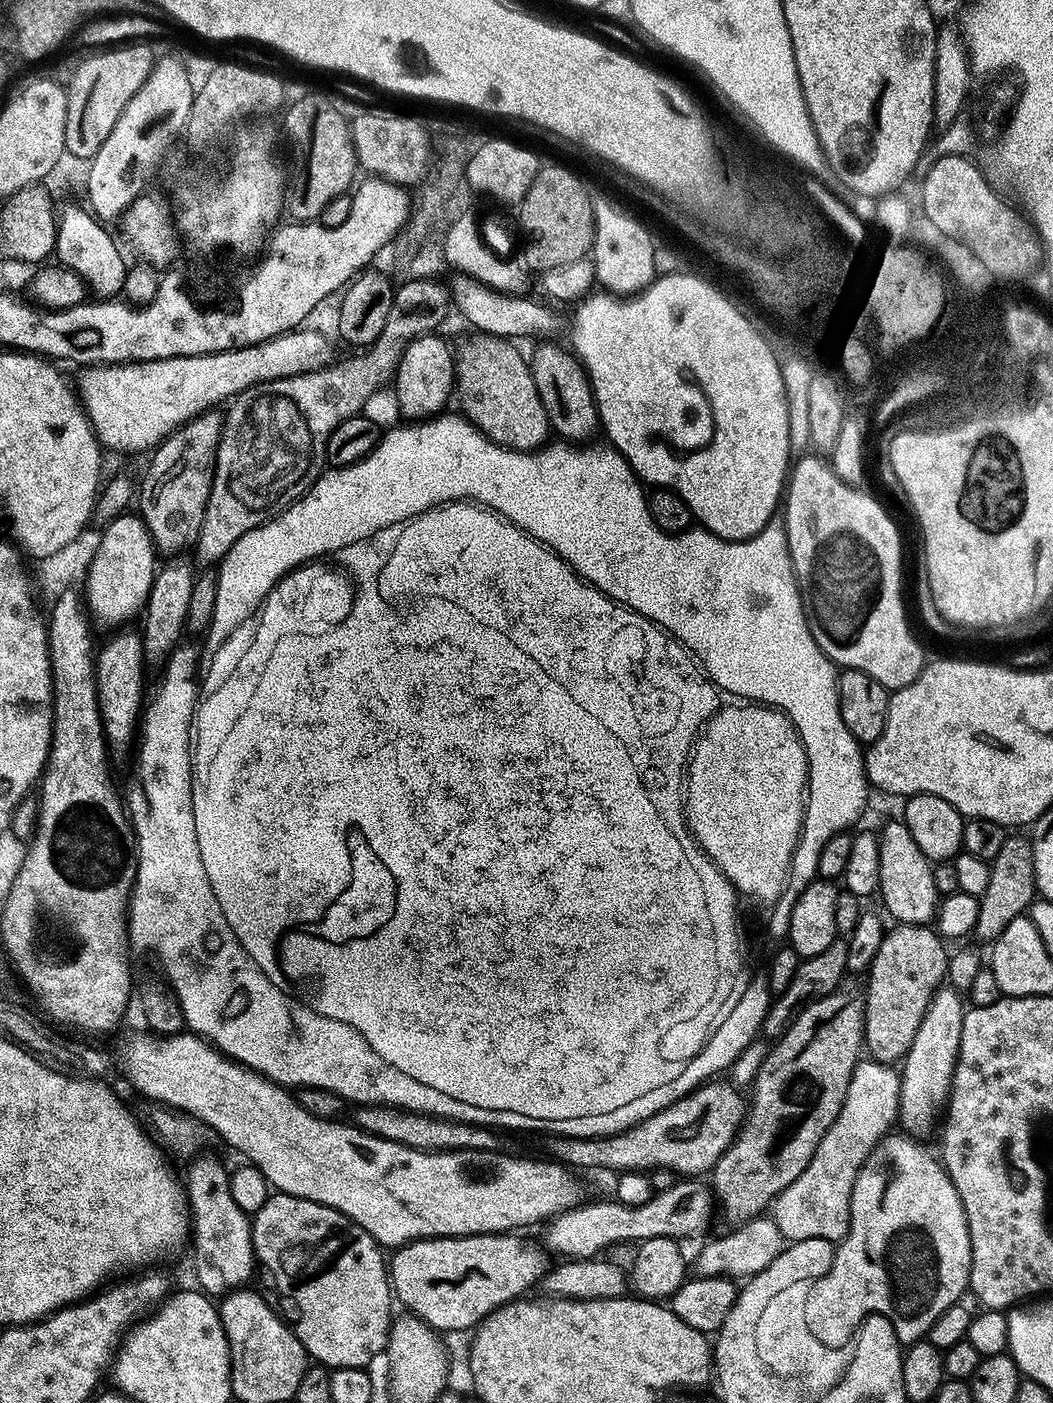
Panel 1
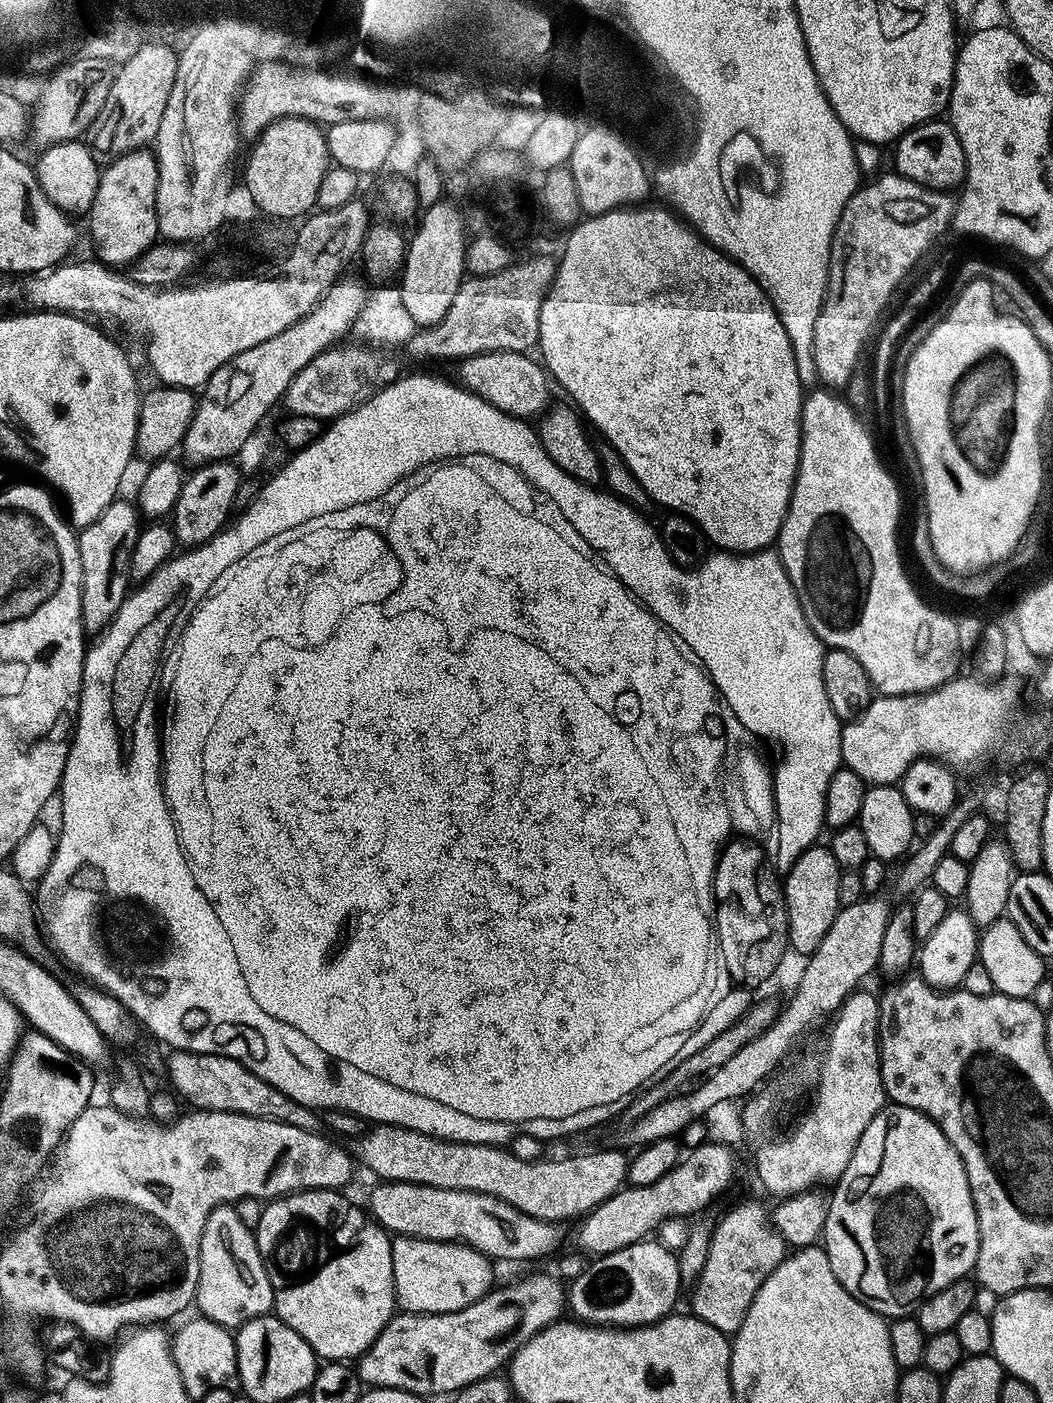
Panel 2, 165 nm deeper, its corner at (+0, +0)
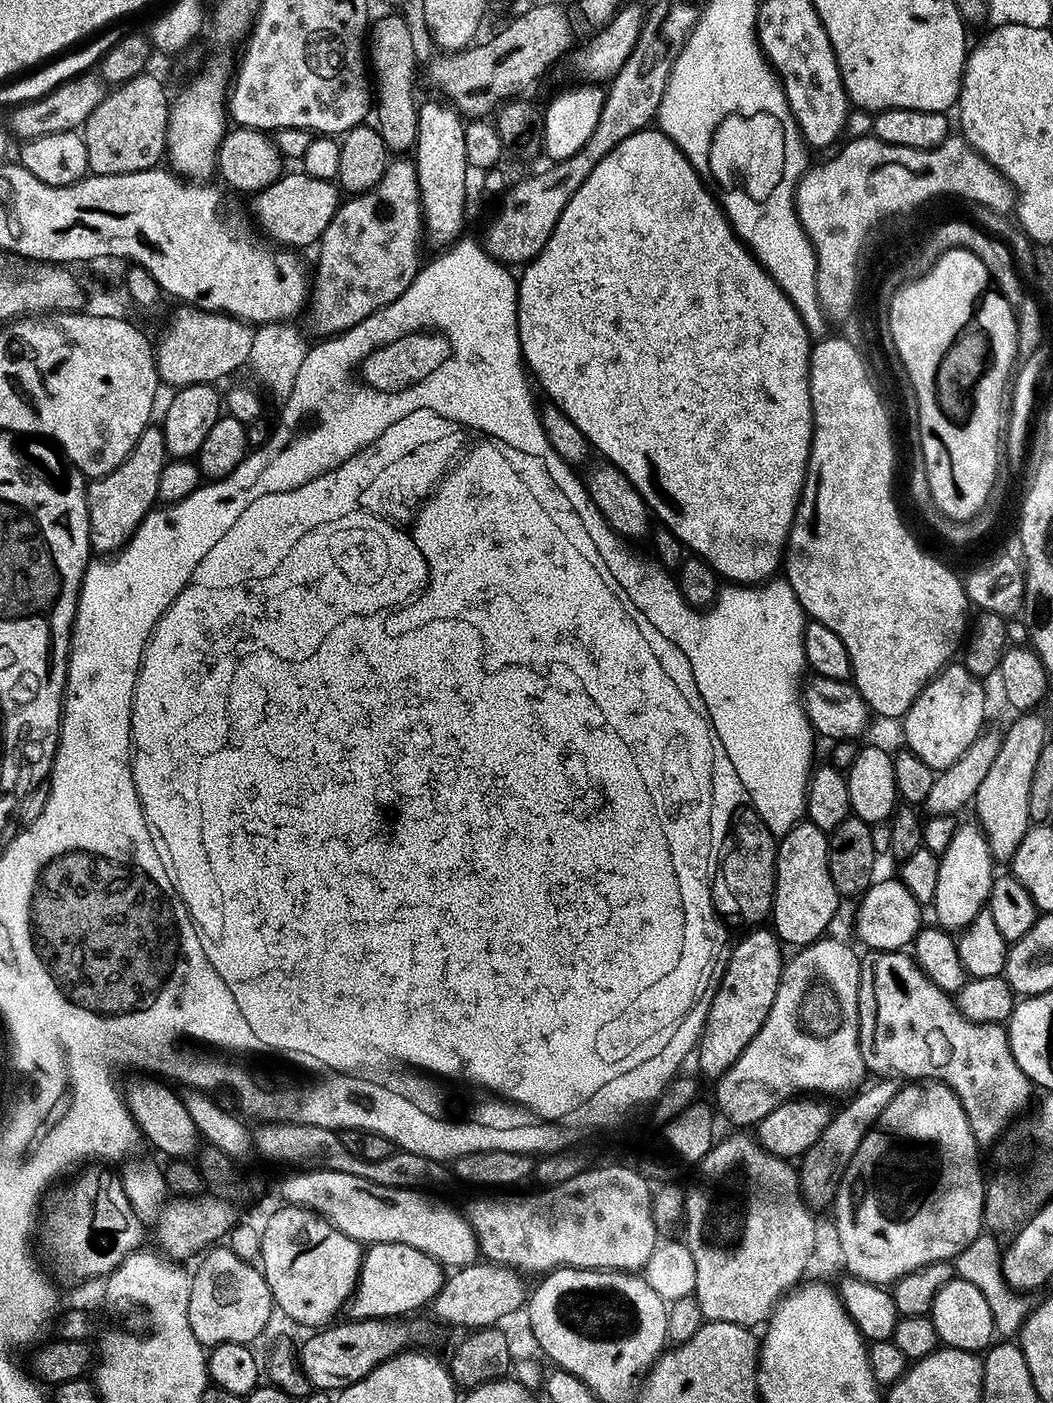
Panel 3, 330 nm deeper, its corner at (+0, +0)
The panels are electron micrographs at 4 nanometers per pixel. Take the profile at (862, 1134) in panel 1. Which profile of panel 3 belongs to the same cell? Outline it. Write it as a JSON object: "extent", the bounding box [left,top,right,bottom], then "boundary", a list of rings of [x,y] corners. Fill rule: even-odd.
{"extent":[715,939,865,1126],"boundary":[[[828,939],[803,945],[797,951],[800,953],[783,965],[777,997],[765,1024],[724,1076],[715,1081],[715,1107],[718,1112],[720,1107],[730,1123],[756,1126],[780,1104],[801,1094],[852,1094],[865,1083],[858,1002],[861,957],[850,945]],[[808,980],[820,981],[808,988]]]}

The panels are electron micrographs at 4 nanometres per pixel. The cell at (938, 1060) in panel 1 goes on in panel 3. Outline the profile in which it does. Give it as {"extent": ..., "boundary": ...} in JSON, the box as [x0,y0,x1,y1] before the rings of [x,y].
{"extent":[934,822,994,930],"boundary":[[[969,822],[969,824],[961,823],[957,827],[954,838],[950,838],[950,846],[946,846],[946,850],[939,853],[938,857],[940,864],[934,899],[936,920],[944,927],[941,929],[963,930],[974,922],[977,914],[985,911],[994,879],[992,852],[988,849],[988,843],[979,824]]]}

